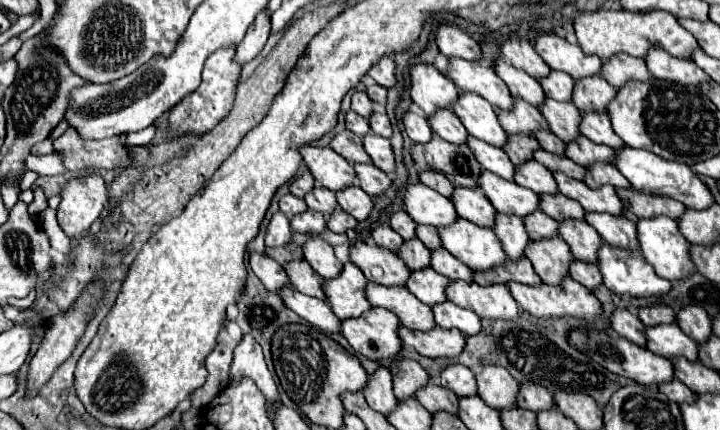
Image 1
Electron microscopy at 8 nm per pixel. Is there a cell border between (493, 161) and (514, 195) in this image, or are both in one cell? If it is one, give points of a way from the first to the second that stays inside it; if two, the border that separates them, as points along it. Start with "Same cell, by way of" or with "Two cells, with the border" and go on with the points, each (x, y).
Two cells, with the border (482, 169), (485, 169), (489, 172), (494, 172), (494, 175), (499, 175), (502, 179), (514, 181)

